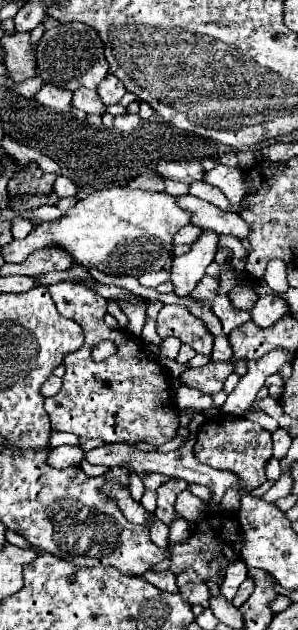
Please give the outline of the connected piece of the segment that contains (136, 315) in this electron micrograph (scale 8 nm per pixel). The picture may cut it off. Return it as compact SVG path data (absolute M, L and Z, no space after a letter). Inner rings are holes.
M118 301L122 311L126 313L128 317L128 331L134 335L134 337L140 337L142 333L142 327L144 327L144 315L146 315L146 305L128 305L124 301Z

